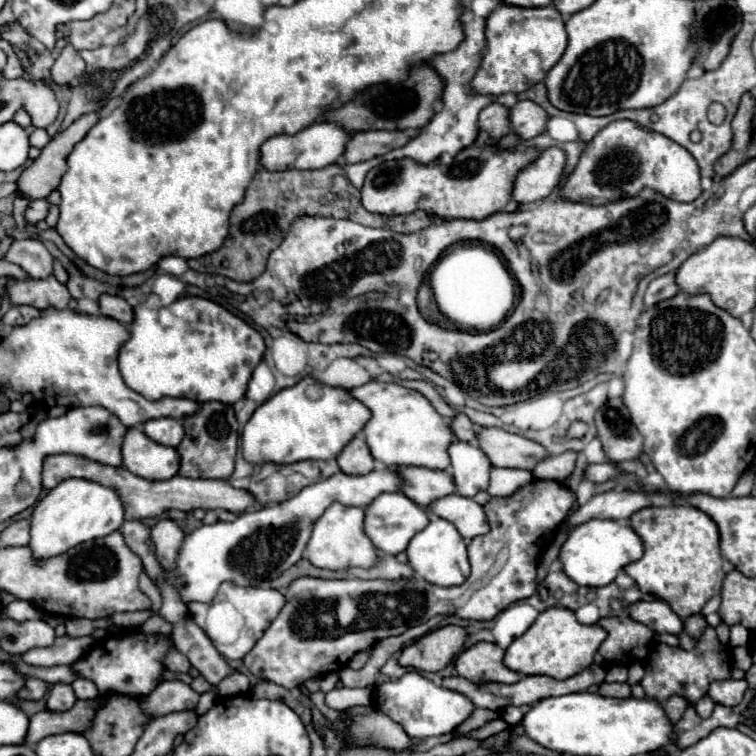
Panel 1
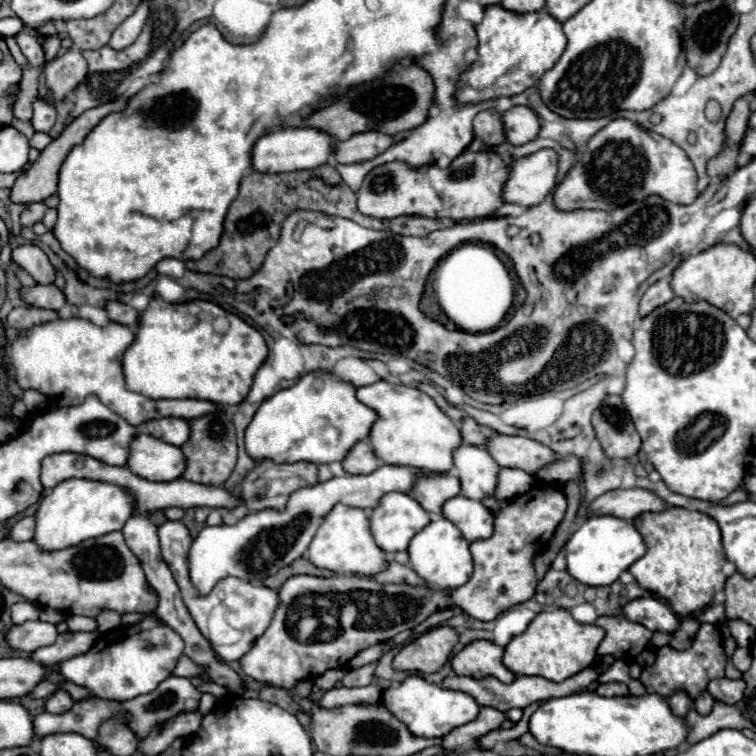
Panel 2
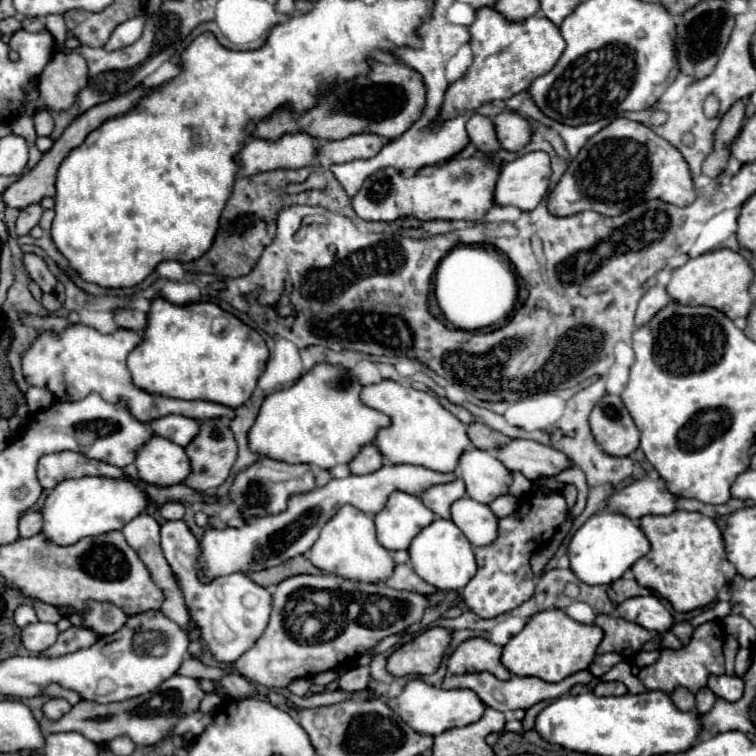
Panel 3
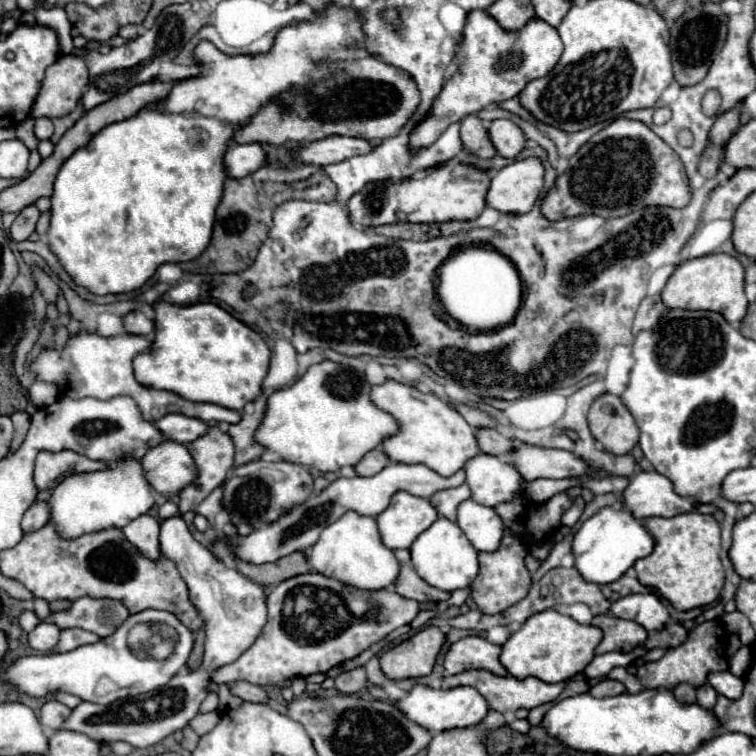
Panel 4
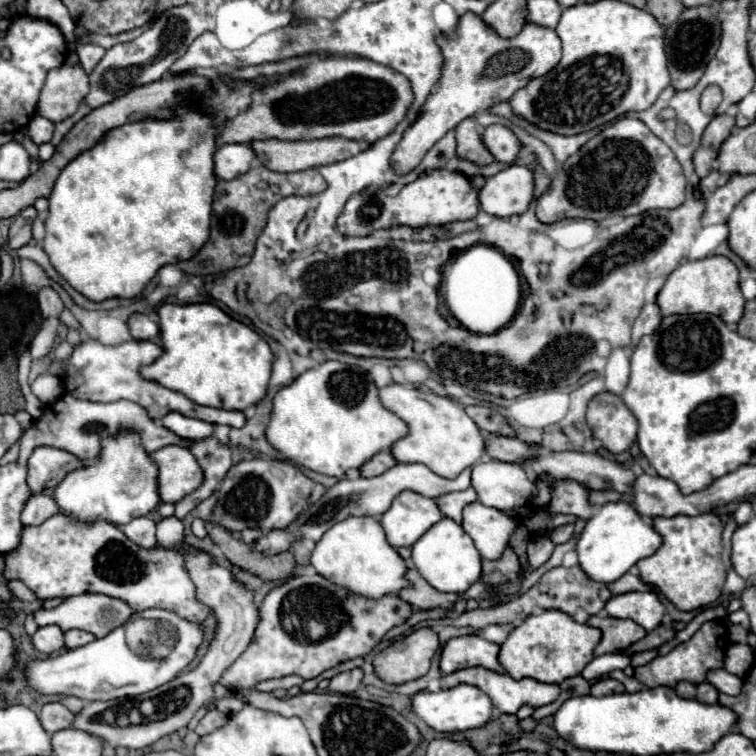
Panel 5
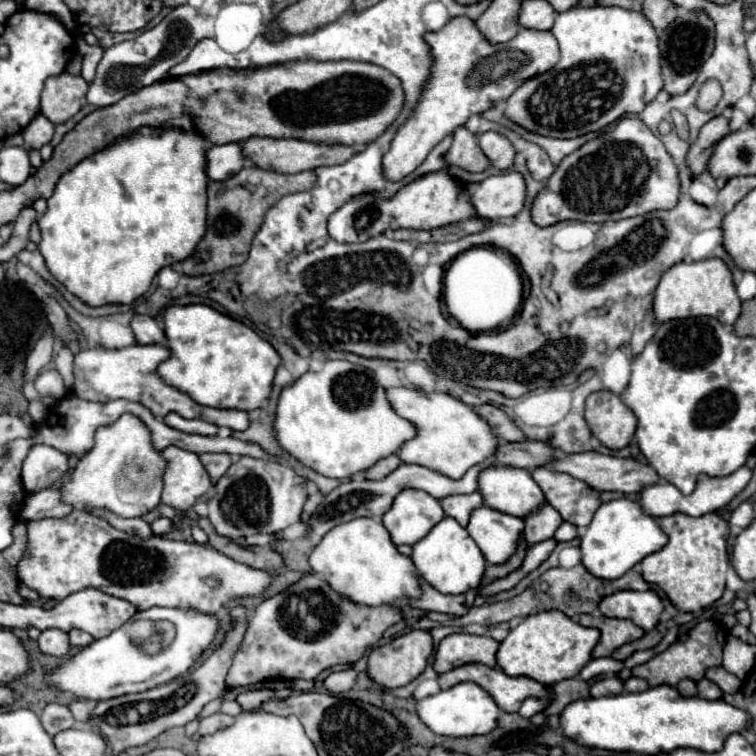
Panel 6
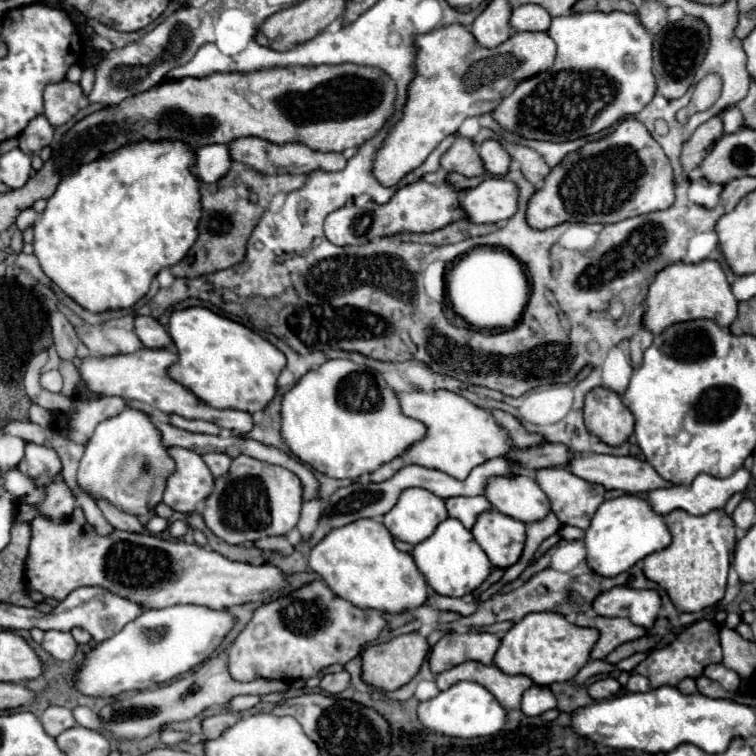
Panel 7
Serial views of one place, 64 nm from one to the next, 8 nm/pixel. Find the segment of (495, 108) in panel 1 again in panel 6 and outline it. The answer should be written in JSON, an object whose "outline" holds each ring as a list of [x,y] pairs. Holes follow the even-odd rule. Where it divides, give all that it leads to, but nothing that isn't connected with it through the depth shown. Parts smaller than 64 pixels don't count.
{"outline":[[[458,126],[454,132],[454,144],[446,154],[450,166],[462,166],[470,172],[482,172],[490,166],[488,158],[478,146],[478,136],[472,134],[466,126]]]}

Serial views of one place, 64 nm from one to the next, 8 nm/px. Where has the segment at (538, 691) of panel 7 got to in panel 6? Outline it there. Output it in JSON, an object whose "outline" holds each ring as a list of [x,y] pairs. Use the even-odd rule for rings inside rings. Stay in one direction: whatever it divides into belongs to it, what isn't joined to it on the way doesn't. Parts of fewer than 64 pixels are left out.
{"outline":[[[526,698],[524,700],[524,704],[522,704],[522,708],[518,710],[518,714],[522,716],[522,718],[532,718],[534,714],[538,714],[538,712],[542,712],[546,706],[548,706],[550,702],[548,700],[538,700],[538,698]]]}

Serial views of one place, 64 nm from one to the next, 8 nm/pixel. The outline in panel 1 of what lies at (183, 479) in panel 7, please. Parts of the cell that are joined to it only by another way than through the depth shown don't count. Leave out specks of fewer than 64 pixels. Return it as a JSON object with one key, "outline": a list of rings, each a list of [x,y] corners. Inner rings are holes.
{"outline":[[[138,426],[128,428],[124,434],[122,462],[126,470],[146,480],[168,480],[176,476],[180,468],[176,448],[156,444]]]}

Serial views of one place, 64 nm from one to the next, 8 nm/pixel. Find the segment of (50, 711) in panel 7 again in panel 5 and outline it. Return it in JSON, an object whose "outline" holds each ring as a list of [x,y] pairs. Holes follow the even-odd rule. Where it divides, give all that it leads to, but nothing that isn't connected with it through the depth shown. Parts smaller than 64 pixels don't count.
{"outline":[[[50,702],[40,712],[40,724],[50,734],[70,728],[72,720],[74,720],[74,714],[66,706],[62,706],[60,702]]]}

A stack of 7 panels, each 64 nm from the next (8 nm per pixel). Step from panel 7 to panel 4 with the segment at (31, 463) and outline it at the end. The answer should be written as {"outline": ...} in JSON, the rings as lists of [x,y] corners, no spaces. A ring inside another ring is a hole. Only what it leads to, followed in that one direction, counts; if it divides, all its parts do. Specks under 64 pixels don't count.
{"outline":[[[62,450],[62,452],[40,452],[36,458],[36,470],[34,470],[34,482],[38,490],[54,488],[58,486],[66,474],[84,474],[84,472],[96,472],[106,470],[108,466],[104,462],[96,462],[90,458],[84,458],[78,452]]]}

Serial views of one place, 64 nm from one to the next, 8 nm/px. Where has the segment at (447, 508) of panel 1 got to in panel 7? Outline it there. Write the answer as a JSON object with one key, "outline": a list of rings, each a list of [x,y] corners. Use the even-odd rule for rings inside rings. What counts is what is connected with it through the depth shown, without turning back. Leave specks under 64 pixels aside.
{"outline":[[[498,510],[480,514],[470,532],[480,548],[486,552],[492,566],[508,568],[518,562],[524,550],[524,522],[508,518]]]}

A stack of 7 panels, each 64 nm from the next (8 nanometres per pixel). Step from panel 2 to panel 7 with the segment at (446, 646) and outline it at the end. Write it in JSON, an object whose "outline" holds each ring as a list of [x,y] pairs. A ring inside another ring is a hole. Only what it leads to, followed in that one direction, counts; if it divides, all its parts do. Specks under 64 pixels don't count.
{"outline":[[[418,632],[402,634],[402,636],[392,638],[390,642],[370,646],[362,654],[362,678],[364,678],[366,684],[372,684],[372,686],[376,686],[376,688],[380,688],[384,692],[398,690],[400,686],[408,684],[418,674],[428,650],[430,650],[428,640]]]}

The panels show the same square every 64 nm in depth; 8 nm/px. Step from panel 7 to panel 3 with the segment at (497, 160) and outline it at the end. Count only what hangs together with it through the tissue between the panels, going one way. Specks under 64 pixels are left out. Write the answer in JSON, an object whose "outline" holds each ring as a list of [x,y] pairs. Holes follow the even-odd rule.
{"outline":[[[514,110],[500,112],[498,116],[494,116],[492,122],[496,126],[496,134],[498,134],[498,140],[500,140],[504,150],[518,152],[532,138],[530,120],[520,112],[514,112]]]}

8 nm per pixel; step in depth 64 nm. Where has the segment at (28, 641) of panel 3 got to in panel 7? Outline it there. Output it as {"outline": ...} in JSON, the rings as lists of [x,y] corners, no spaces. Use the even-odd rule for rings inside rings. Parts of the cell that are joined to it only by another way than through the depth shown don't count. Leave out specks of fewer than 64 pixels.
{"outline":[[[48,630],[42,640],[42,648],[52,654],[56,660],[72,660],[76,654],[78,644],[74,642],[70,632],[60,632],[60,630]]]}

